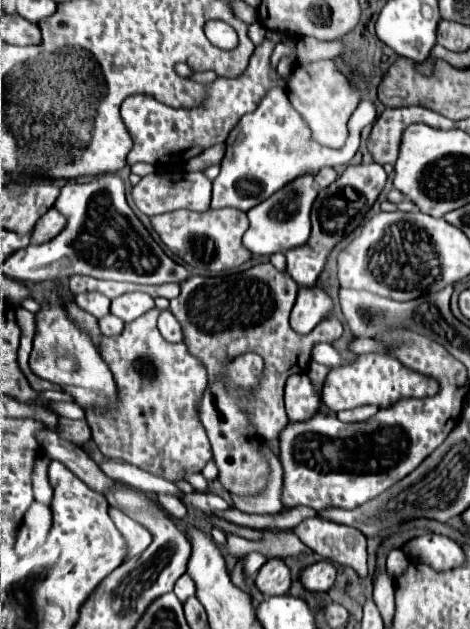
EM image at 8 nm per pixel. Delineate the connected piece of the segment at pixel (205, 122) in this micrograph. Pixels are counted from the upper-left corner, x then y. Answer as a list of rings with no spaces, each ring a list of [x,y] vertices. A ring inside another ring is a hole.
[[[263,40],[263,44],[255,48],[247,70],[239,78],[217,78],[209,86],[207,90],[209,94],[203,106],[195,110],[169,108],[167,104],[161,104],[147,94],[129,96],[121,106],[123,122],[135,142],[133,150],[127,156],[127,164],[133,166],[135,162],[149,162],[155,166],[183,168],[191,158],[199,156],[209,146],[225,142],[231,128],[239,122],[243,114],[247,114],[249,110],[257,106],[257,102],[265,96],[265,90],[269,90],[271,86],[287,88],[290,75],[279,78],[277,72],[269,70],[269,58],[271,58],[273,48],[275,46],[269,40]]]

